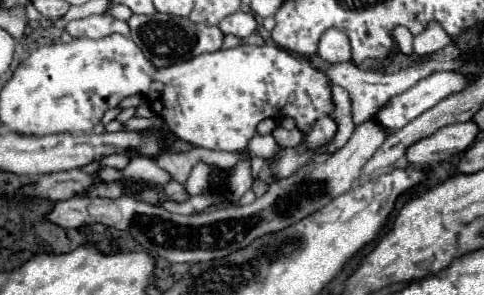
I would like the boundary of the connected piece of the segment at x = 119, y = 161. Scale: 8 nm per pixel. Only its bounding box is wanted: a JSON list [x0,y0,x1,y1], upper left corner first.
[99,155,129,169]

